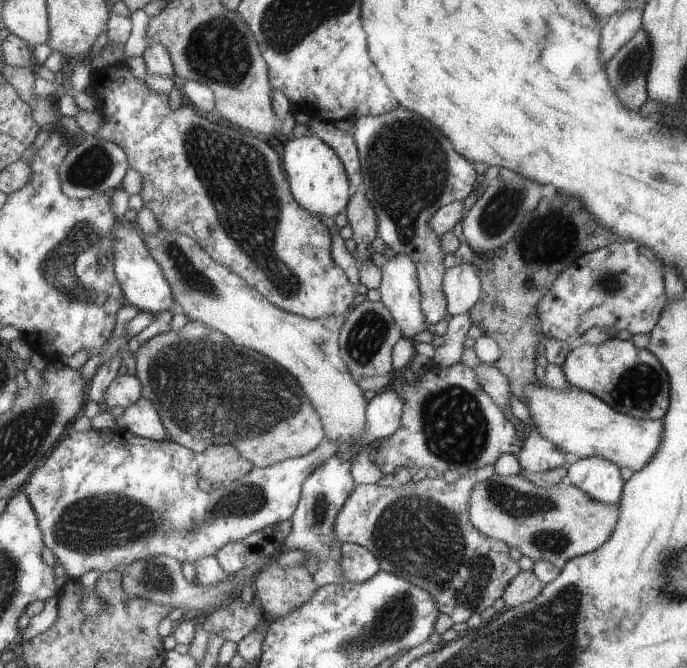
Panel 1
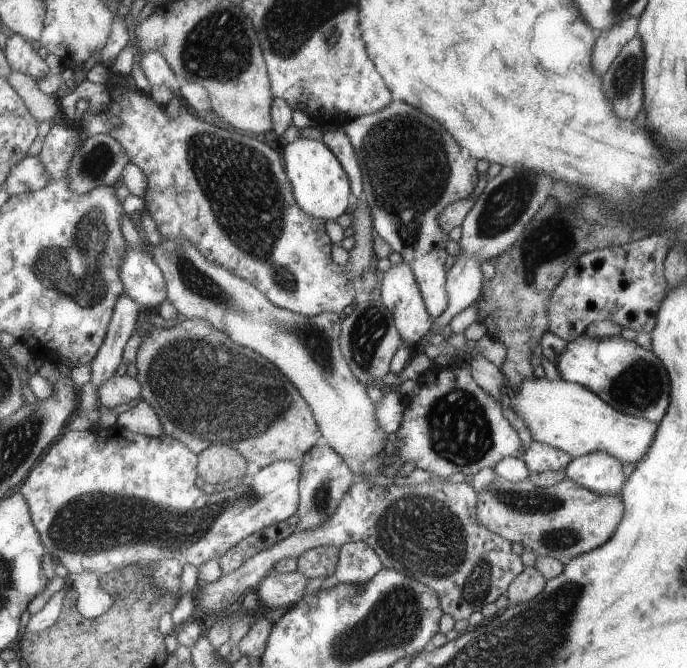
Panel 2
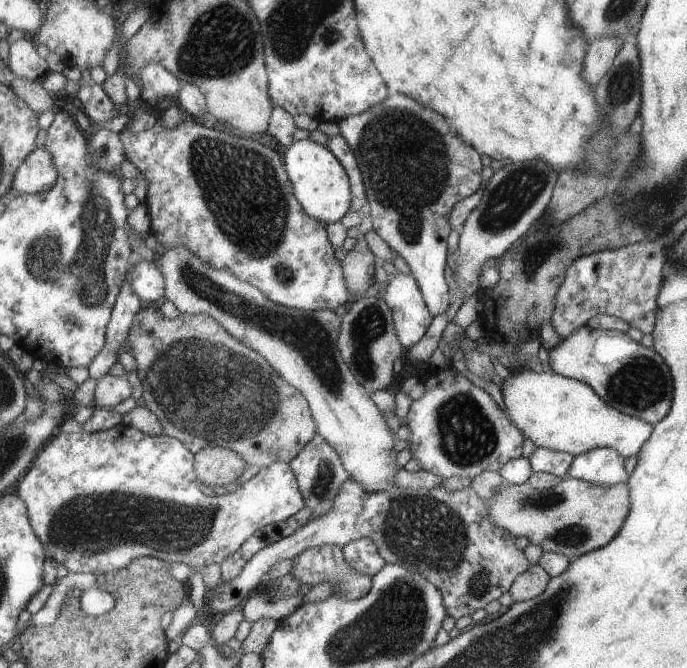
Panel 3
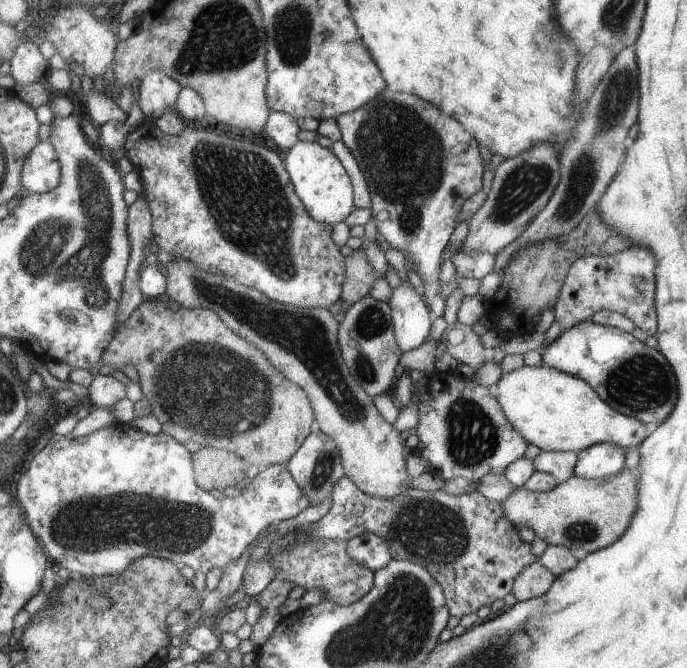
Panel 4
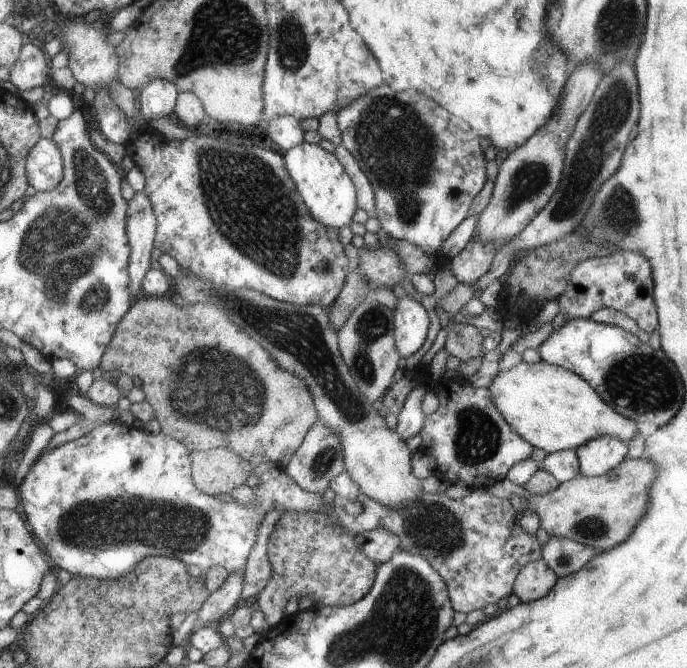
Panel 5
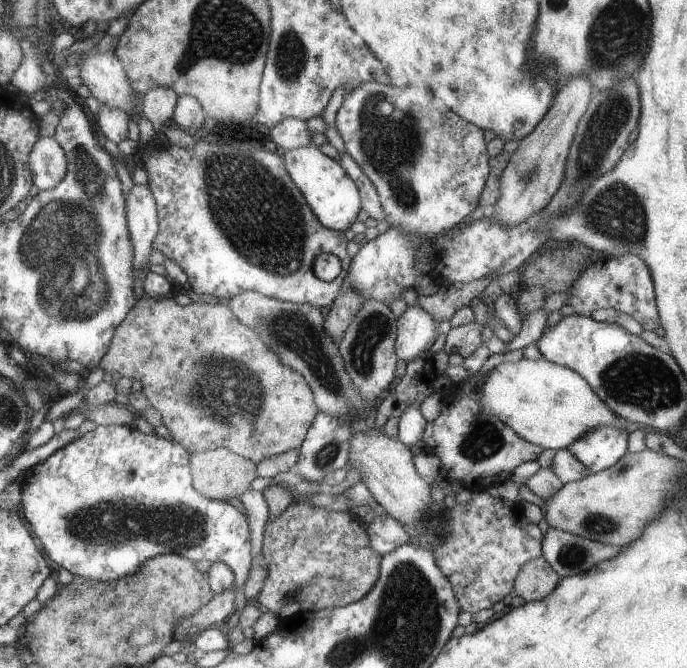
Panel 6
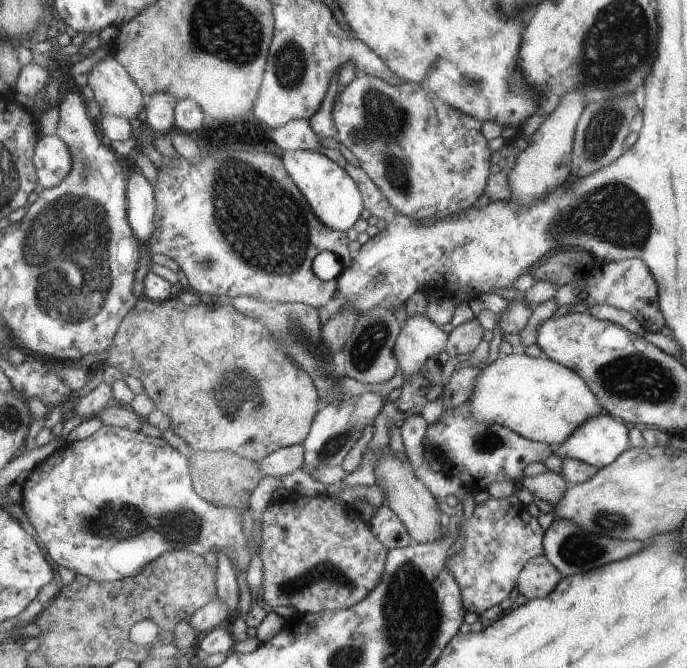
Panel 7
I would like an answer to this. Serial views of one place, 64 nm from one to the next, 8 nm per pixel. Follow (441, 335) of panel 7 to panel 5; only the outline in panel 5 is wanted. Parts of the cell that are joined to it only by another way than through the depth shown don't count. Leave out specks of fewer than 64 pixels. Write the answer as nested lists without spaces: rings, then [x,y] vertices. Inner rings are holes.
[[[411,296],[399,298],[399,304],[393,312],[395,328],[397,328],[397,350],[401,358],[409,358],[417,354],[429,336],[431,318],[423,302],[413,300]]]

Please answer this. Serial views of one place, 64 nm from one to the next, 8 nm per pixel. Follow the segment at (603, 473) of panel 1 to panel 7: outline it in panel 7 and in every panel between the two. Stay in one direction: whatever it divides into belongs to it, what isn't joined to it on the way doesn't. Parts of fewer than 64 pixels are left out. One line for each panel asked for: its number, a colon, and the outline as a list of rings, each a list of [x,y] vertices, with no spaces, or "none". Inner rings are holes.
2: [[[593,452],[589,456],[575,458],[565,474],[569,480],[575,480],[603,496],[621,494],[629,480],[629,474],[623,472],[623,460],[609,452]]]
3: [[[597,448],[593,452],[581,454],[571,470],[569,478],[587,480],[601,486],[623,484],[631,478],[631,472],[625,470],[625,456],[615,448]]]
4: [[[595,444],[579,454],[575,474],[585,480],[603,480],[625,470],[625,448],[617,444]]]
5: [[[599,436],[589,444],[583,444],[577,454],[583,478],[599,478],[611,474],[623,460],[627,460],[629,444],[615,436]]]
6: [[[605,426],[597,428],[583,438],[575,440],[575,444],[569,446],[569,450],[585,464],[593,474],[605,472],[619,464],[619,460],[629,452],[627,440],[631,432],[625,432],[615,426]]]
7: [[[601,414],[601,416],[589,418],[581,428],[577,428],[573,432],[573,436],[569,440],[565,440],[565,444],[555,448],[555,454],[561,460],[581,460],[581,462],[593,464],[601,470],[601,468],[607,468],[607,466],[615,464],[615,460],[621,458],[629,450],[629,444],[633,444],[629,440],[629,430],[631,428],[625,420],[619,420],[611,414]]]

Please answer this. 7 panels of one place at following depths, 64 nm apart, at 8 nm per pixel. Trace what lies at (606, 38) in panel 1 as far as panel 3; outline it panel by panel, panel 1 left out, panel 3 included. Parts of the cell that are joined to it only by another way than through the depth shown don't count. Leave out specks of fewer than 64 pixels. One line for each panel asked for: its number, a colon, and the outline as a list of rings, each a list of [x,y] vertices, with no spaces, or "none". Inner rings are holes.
2: [[[629,18],[623,24],[619,24],[615,30],[603,32],[599,36],[599,40],[595,44],[595,50],[593,50],[593,68],[595,68],[595,74],[605,76],[613,68],[615,60],[621,56],[621,50],[631,40],[635,40],[635,36],[639,34],[639,26],[641,26],[641,20]]]
3: [[[595,40],[585,56],[585,78],[587,84],[597,88],[605,74],[613,68],[619,52],[621,52],[621,42],[619,40]]]

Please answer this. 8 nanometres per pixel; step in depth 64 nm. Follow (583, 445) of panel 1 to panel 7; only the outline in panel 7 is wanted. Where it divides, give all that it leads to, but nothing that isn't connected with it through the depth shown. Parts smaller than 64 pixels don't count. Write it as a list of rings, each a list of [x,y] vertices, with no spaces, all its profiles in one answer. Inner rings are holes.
[[[527,354],[503,356],[489,364],[477,378],[469,406],[479,422],[489,426],[501,424],[523,438],[553,444],[553,448],[565,444],[589,418],[609,414],[577,370],[551,358],[531,358]]]

